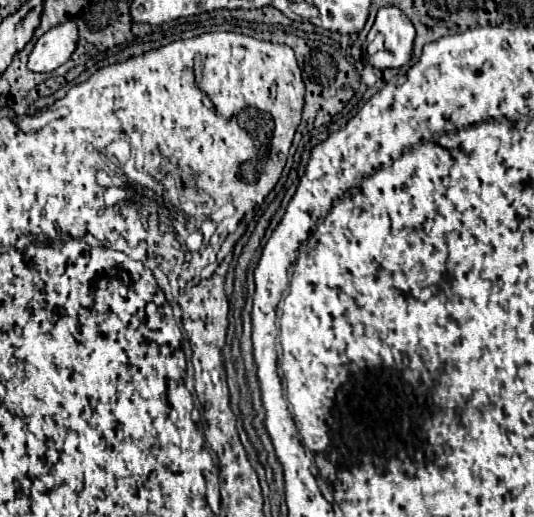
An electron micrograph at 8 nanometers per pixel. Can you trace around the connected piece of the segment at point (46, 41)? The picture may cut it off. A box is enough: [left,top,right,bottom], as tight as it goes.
[28,20,78,72]

